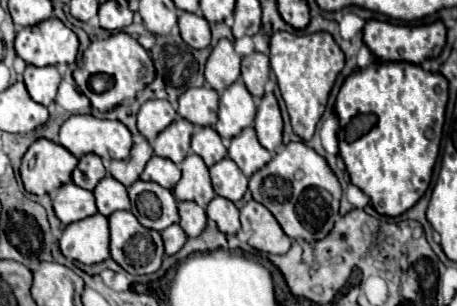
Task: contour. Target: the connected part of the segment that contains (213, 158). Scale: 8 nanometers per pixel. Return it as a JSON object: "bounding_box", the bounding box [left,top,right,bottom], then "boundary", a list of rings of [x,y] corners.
{"bounding_box":[192,126,226,166],"boundary":[[[210,126],[196,128],[192,136],[192,152],[196,152],[206,166],[214,166],[222,158],[226,158],[226,146],[222,144],[222,138]]]}

